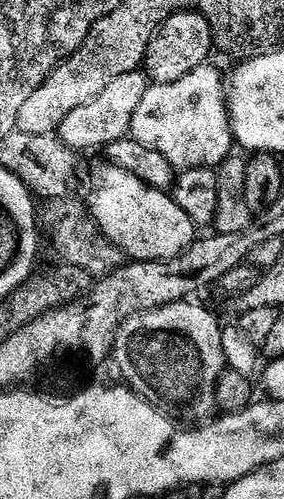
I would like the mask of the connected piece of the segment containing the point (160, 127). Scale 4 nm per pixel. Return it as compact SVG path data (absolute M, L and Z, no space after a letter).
M200 66L188 73L188 77L180 77L180 81L151 85L144 93L144 101L140 101L136 109L136 117L132 117L130 135L140 141L140 145L156 149L179 172L191 171L197 167L217 168L231 158L230 147L235 146L234 130L230 128L230 109L226 105L224 75L210 66Z

